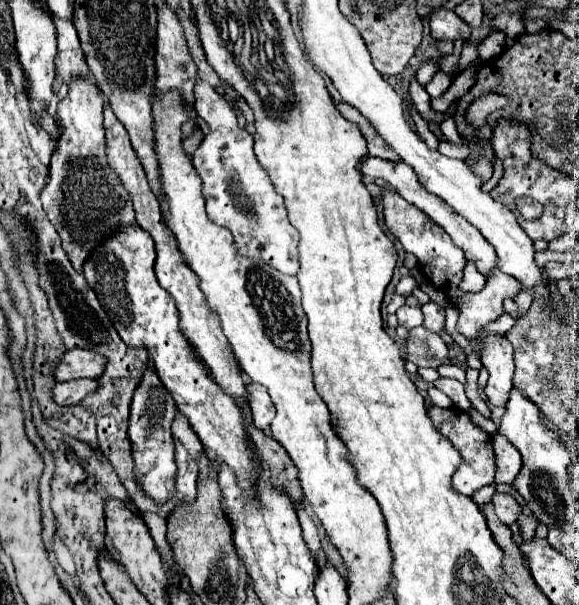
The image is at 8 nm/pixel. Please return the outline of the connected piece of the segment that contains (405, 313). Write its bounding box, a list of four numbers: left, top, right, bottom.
[397,306,423,330]

